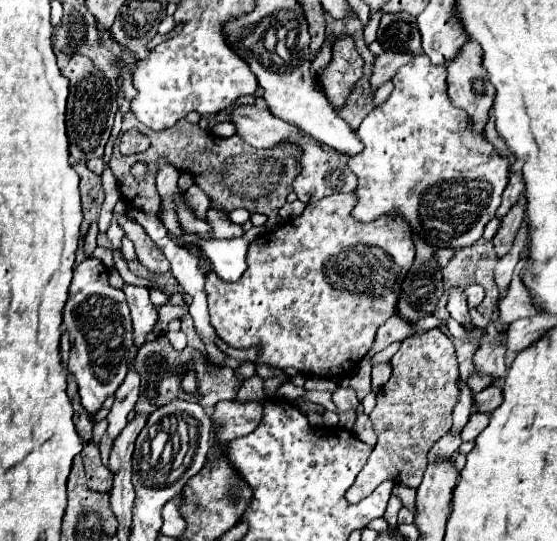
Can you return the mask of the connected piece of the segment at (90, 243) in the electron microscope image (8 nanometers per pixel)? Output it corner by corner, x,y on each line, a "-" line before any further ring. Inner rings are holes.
91,225
91,229
89,229
89,233
87,233
87,237
85,237
85,245
83,245
83,251
85,251
85,255
89,257
89,255
93,255
93,251
97,249
97,225

